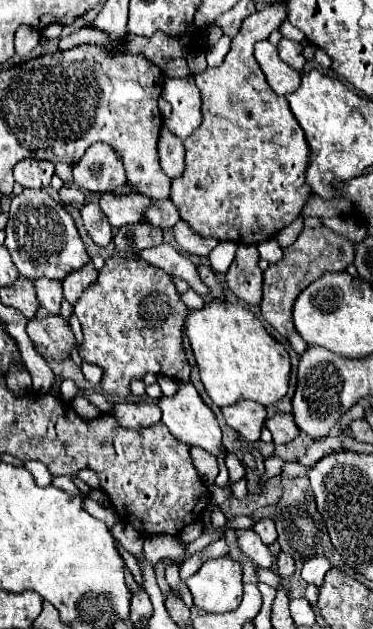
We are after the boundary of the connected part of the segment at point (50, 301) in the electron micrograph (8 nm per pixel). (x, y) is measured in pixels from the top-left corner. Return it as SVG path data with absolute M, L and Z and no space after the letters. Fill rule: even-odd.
M38 279L34 281L36 285L36 295L38 301L44 309L48 309L50 313L60 313L60 303L62 303L62 281L54 281L54 279Z

